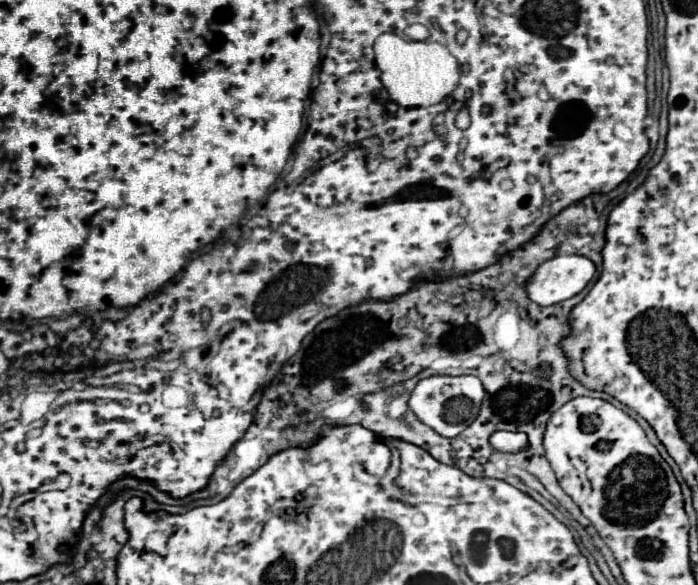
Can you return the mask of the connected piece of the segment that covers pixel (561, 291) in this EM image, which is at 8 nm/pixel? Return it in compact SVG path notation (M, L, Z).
M557 255L541 263L527 285L527 295L537 305L561 303L587 287L595 265L583 255Z

